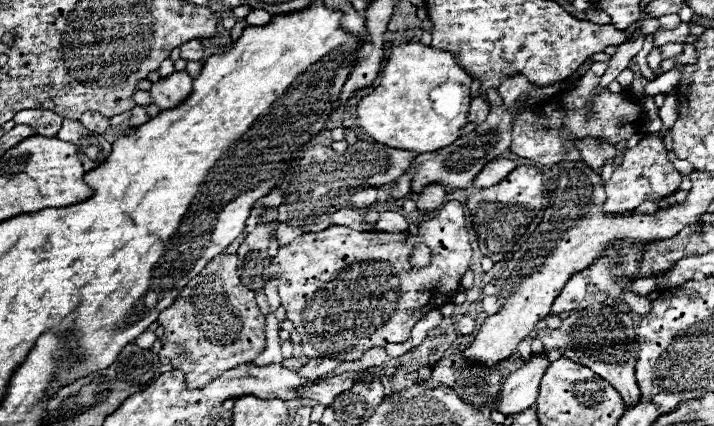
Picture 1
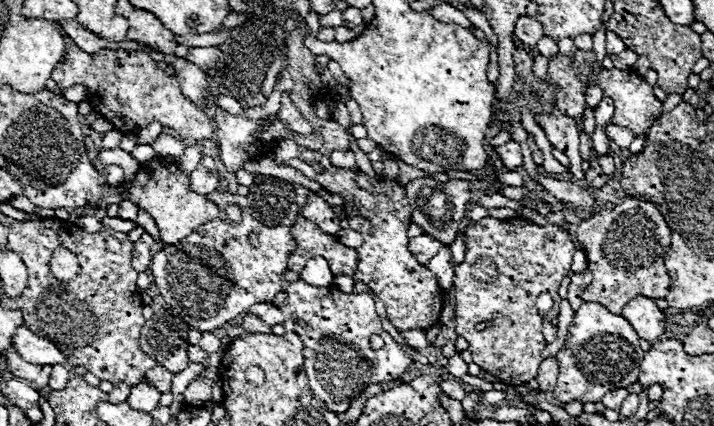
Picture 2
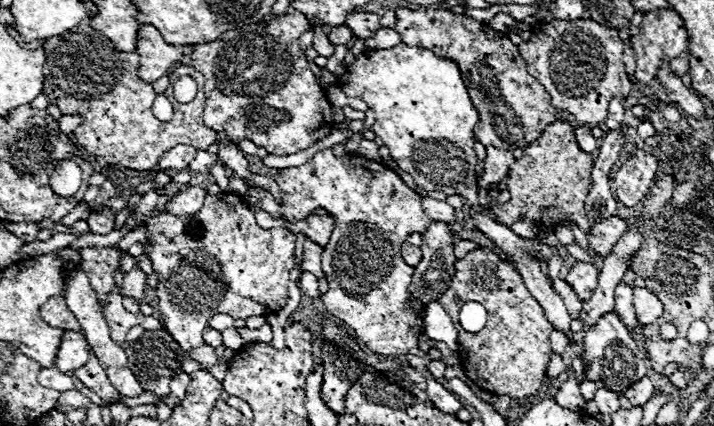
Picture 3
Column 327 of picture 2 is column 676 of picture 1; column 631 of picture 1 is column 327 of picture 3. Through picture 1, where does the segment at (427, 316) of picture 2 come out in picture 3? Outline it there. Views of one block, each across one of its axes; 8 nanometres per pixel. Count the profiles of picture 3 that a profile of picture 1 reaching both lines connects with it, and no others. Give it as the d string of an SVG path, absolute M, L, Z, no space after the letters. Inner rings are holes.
M330 148L314 154L306 164L298 168L278 170L274 180L282 190L282 218L286 222L302 220L310 216L316 208L328 210L328 214L334 218L334 234L324 250L324 274L330 284L330 290L322 296L326 310L346 322L356 332L356 336L362 338L364 344L378 354L398 356L408 354L410 348L416 348L418 336L424 332L424 312L404 310L414 268L410 268L402 260L400 248L410 234L424 234L426 228L432 224L432 218L426 216L422 210L420 194L410 190L402 182L402 178L384 164L360 158L356 154L334 156Z

